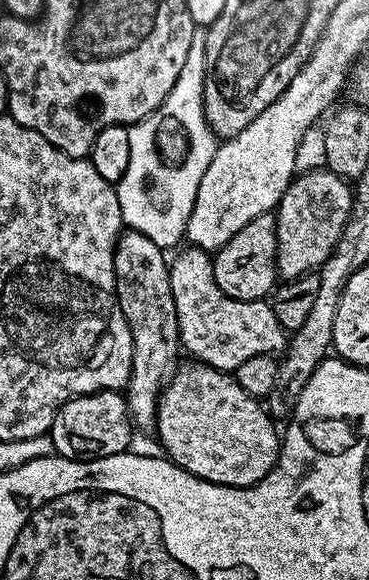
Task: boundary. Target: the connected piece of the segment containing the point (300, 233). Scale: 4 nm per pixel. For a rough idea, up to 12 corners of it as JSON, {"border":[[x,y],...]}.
{"border":[[294,175],[275,209],[278,277],[316,273],[352,205],[350,181]]}

